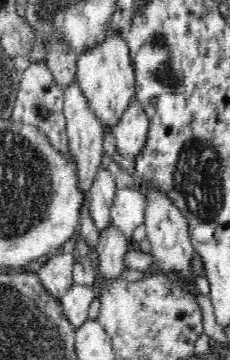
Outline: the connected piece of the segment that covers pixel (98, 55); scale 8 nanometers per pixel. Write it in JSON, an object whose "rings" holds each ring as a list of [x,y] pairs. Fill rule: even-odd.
{"rings":[[[110,31],[110,36],[105,43],[81,55],[77,61],[76,76],[82,94],[87,98],[87,106],[90,107],[95,118],[103,128],[116,131],[122,114],[128,108],[130,98],[135,95],[135,71],[124,36]]]}

